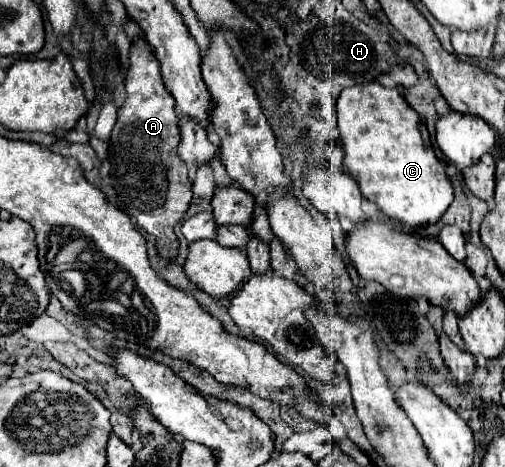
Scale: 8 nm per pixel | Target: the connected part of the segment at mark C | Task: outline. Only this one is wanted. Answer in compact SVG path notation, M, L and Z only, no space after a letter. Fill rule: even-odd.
M379 83L353 85L341 91L337 99L337 126L341 149L345 153L343 163L357 181L365 199L373 201L385 215L397 219L409 227L423 227L437 223L453 201L453 187L445 173L445 167L435 157L433 145L425 133L421 133L421 117L397 89L383 87Z

